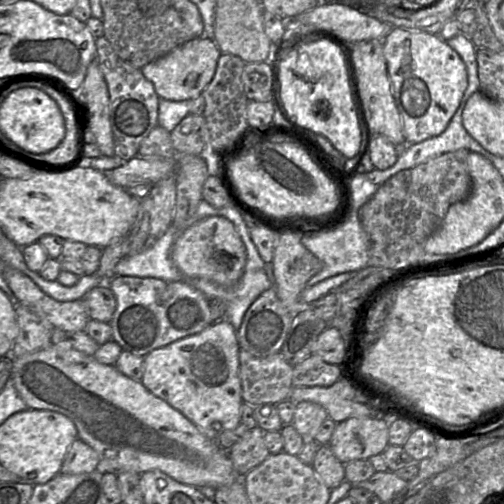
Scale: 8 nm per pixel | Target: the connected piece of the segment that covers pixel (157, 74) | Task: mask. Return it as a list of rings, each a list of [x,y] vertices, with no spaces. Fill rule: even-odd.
[[[206,37],[192,39],[141,68],[142,74],[153,84],[159,98],[185,101],[202,94],[214,77],[222,52],[214,40]]]

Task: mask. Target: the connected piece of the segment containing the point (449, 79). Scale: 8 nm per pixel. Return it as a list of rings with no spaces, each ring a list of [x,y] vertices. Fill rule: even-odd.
[[[393,27],[383,41],[392,94],[402,117],[406,141],[418,143],[441,134],[459,107],[468,85],[464,61],[446,40],[425,31]]]

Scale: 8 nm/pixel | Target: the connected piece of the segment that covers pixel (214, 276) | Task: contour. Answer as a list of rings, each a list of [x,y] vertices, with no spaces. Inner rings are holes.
[[[210,216],[183,232],[172,247],[171,258],[175,266],[188,277],[232,286],[244,273],[247,254],[233,223],[222,216]]]

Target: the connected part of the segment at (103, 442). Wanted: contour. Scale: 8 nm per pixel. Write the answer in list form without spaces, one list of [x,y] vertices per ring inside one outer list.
[[[69,343],[52,344],[44,350],[13,358],[12,379],[17,392],[29,408],[58,412],[74,422],[78,439],[99,455],[96,470],[102,474],[142,474],[159,470],[182,484],[215,489],[230,485],[243,477],[236,472],[228,450],[220,447],[216,440],[205,436],[181,412],[152,394],[141,381],[127,377],[114,365],[102,364],[93,356],[73,349]]]

